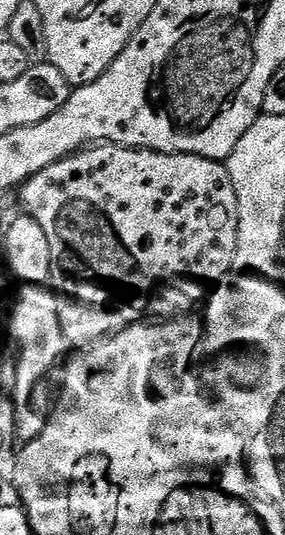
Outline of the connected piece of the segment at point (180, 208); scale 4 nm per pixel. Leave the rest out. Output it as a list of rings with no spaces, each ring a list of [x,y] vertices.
[[[93,143],[77,152],[68,154],[61,161],[50,163],[19,186],[20,205],[27,216],[33,217],[46,231],[46,240],[50,243],[50,285],[56,294],[58,319],[62,323],[65,342],[73,346],[89,345],[116,333],[128,325],[137,325],[145,320],[149,313],[152,319],[171,319],[185,314],[191,305],[205,300],[210,287],[225,280],[233,272],[232,264],[238,243],[238,195],[230,179],[230,171],[223,161],[206,159],[193,153],[159,153],[149,149],[131,149],[125,145],[111,143]]]

